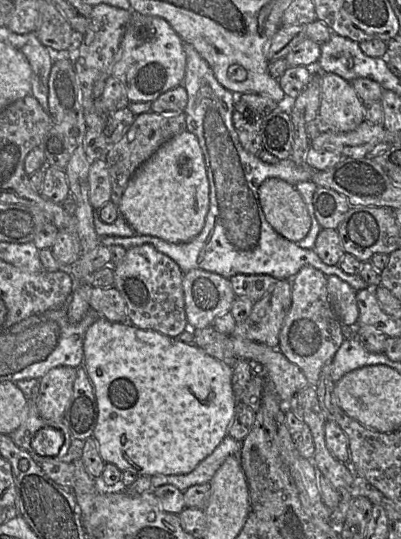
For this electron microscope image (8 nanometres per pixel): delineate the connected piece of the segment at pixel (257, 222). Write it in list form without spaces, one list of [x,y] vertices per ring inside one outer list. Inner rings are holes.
[[[184,43],[183,48],[186,69],[182,85],[188,94],[184,111],[186,130],[198,138],[210,185],[210,209],[205,225],[194,239],[186,243],[172,243],[143,234],[132,237],[101,237],[101,243],[107,247],[120,245],[125,249],[151,244],[173,259],[183,273],[192,269],[203,269],[228,279],[236,274],[265,274],[278,280],[292,280],[303,266],[310,265],[327,277],[337,276],[356,291],[368,288],[360,275],[350,275],[338,265],[325,264],[314,250],[316,239],[322,230],[313,206],[317,185],[312,181],[300,182],[298,177],[288,174],[286,167],[292,166],[290,158],[279,160],[276,164],[268,164],[242,147],[232,120],[235,95],[217,81],[209,64],[191,44]],[[268,178],[279,178],[295,186],[307,206],[311,228],[306,237],[298,243],[277,233],[265,217],[259,199],[259,187]]]

